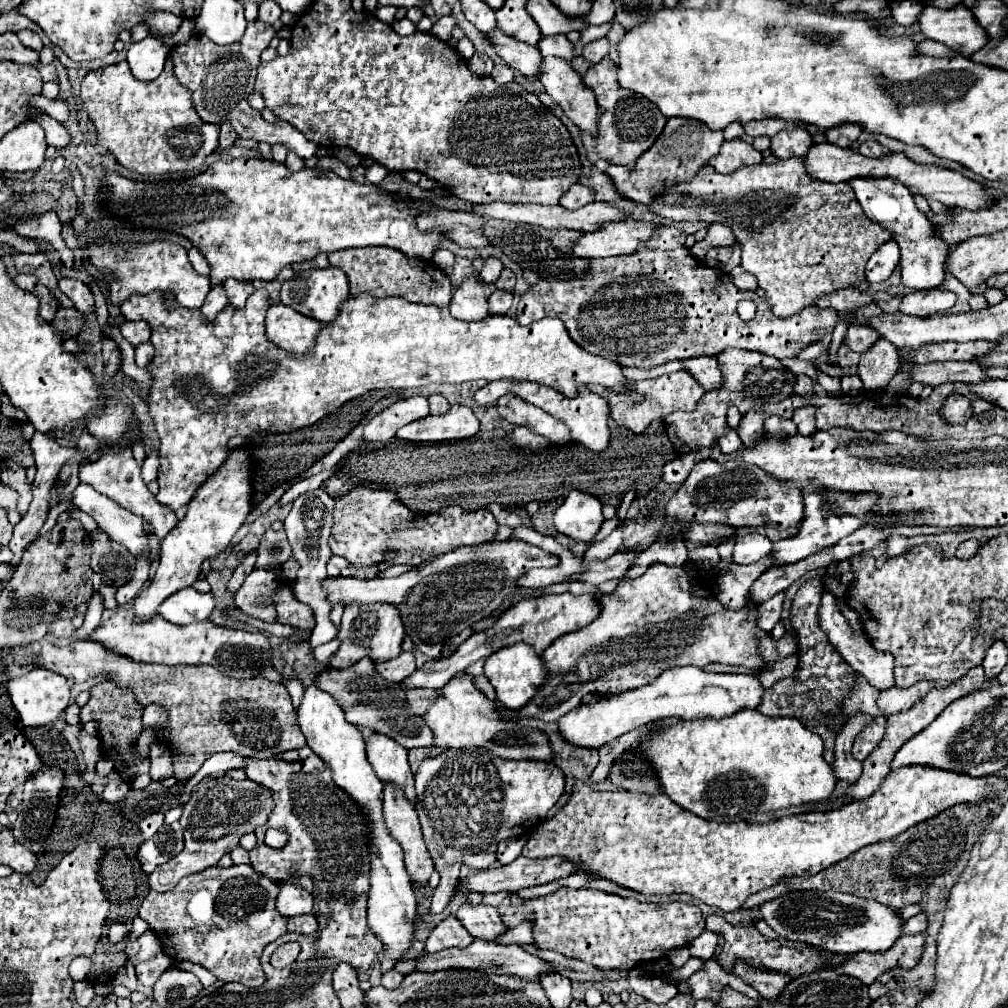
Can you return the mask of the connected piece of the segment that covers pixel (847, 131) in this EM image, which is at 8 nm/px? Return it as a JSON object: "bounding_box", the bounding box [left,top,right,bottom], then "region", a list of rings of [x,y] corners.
{"bounding_box":[825,123,861,147],"region":[[[841,123],[841,125],[831,127],[829,131],[825,131],[825,137],[833,145],[851,147],[851,143],[857,141],[859,133],[861,133],[861,125],[859,123]]]}

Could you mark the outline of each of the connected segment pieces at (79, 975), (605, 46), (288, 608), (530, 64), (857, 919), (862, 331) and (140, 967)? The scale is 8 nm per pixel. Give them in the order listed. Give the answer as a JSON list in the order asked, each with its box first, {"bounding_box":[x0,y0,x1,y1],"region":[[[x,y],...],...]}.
[{"bounding_box":[69,957,91,981],"region":[[[77,957],[77,959],[73,959],[73,963],[69,967],[69,973],[75,981],[83,981],[87,977],[89,969],[91,969],[91,959],[89,957]]]},{"bounding_box":[583,39,609,63],"region":[[[597,39],[597,41],[591,41],[583,47],[583,57],[589,61],[589,63],[599,63],[605,55],[609,53],[609,41],[607,39]]]},{"bounding_box":[275,585,315,629],"region":[[[283,585],[275,597],[275,607],[277,607],[277,619],[285,625],[291,625],[295,629],[313,629],[315,625],[315,617],[311,613],[311,607],[297,601],[291,587]]]},{"bounding_box":[489,29,541,81],"region":[[[499,29],[491,31],[489,33],[489,39],[495,47],[495,51],[503,57],[503,61],[517,69],[523,77],[527,79],[537,79],[539,81],[539,73],[541,73],[541,53],[537,51],[537,47],[531,47],[531,45],[525,45],[525,43],[519,43],[517,39],[511,39],[509,35],[501,35]]]},{"bounding_box":[759,891,903,953],"region":[[[791,891],[789,897],[777,897],[773,901],[765,901],[759,905],[763,921],[783,939],[807,943],[821,947],[825,951],[837,951],[837,953],[855,953],[855,951],[885,951],[889,949],[899,937],[903,921],[897,917],[897,911],[873,901],[873,899],[861,899],[857,895],[849,893],[837,893],[837,891]]]},{"bounding_box":[845,325,881,353],"region":[[[849,325],[847,335],[845,335],[845,343],[849,345],[849,349],[857,351],[857,353],[865,353],[873,341],[877,341],[881,335],[877,335],[877,331],[873,331],[871,327],[865,325]]]},{"bounding_box":[135,953,173,987],"region":[[[157,953],[157,955],[151,957],[149,961],[137,963],[137,965],[135,965],[135,971],[137,971],[139,983],[151,987],[151,985],[161,977],[161,973],[171,967],[171,963],[173,963],[173,959],[171,959],[169,955],[165,955],[165,953]]]}]

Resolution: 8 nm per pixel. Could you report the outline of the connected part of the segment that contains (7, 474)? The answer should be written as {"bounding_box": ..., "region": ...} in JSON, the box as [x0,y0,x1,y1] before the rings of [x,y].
{"bounding_box":[1,461,31,517],"region":[[[5,461],[1,465],[1,481],[3,481],[3,485],[7,485],[7,487],[11,487],[11,489],[15,489],[19,493],[17,511],[23,517],[25,511],[27,511],[27,507],[29,507],[29,503],[31,503],[31,485],[27,485],[25,467]]]}

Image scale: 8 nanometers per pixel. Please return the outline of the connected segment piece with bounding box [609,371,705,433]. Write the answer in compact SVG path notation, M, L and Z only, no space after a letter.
M677 371L647 381L633 381L629 387L633 387L637 393L643 393L645 401L635 403L627 395L613 395L613 399L609 399L609 407L615 423L621 423L621 427L631 429L633 433L645 433L651 421L665 421L673 411L695 411L699 399L705 395L705 389L701 389L687 371Z

